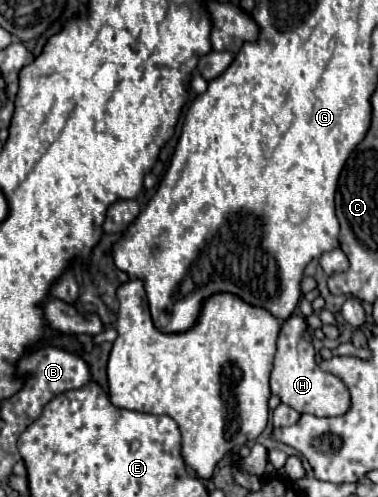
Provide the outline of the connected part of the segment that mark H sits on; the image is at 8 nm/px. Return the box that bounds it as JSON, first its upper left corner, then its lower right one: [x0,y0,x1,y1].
[271,314,351,417]

